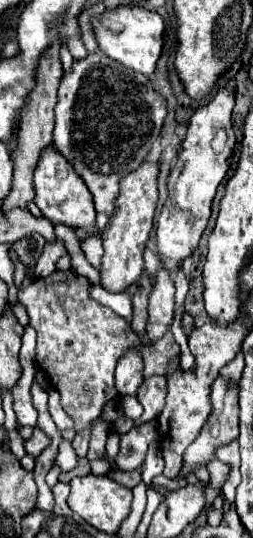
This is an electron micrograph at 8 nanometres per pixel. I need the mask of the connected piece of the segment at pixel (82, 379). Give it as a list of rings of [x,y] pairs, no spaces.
[[[54,271],[50,277],[38,277],[22,287],[18,297],[30,315],[30,325],[38,333],[36,363],[60,393],[60,403],[74,419],[76,431],[88,427],[100,415],[104,403],[117,397],[114,384],[116,363],[130,347],[138,347],[142,353],[144,377],[164,375],[168,359],[180,353],[170,331],[156,339],[156,343],[142,343],[126,319],[92,299],[88,277],[74,271]]]

